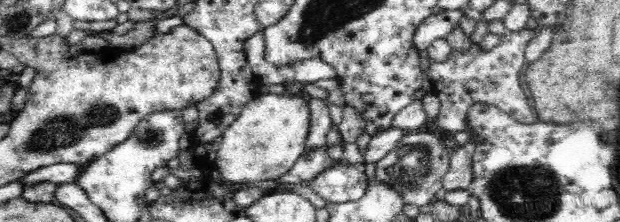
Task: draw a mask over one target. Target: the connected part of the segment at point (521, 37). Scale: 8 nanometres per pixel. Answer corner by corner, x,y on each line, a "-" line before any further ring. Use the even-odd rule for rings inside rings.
531,26
519,32
506,30
501,35
499,44
489,52
483,52
478,43
472,42
466,49
453,49
445,61
423,57
419,68
427,74
427,78
431,78
433,88
441,100
441,112
435,118
437,126
453,134
467,130
467,112
473,104
478,103
494,105
520,124
535,124
540,120
529,106
523,86
519,82
519,72
526,63
525,47
537,35

